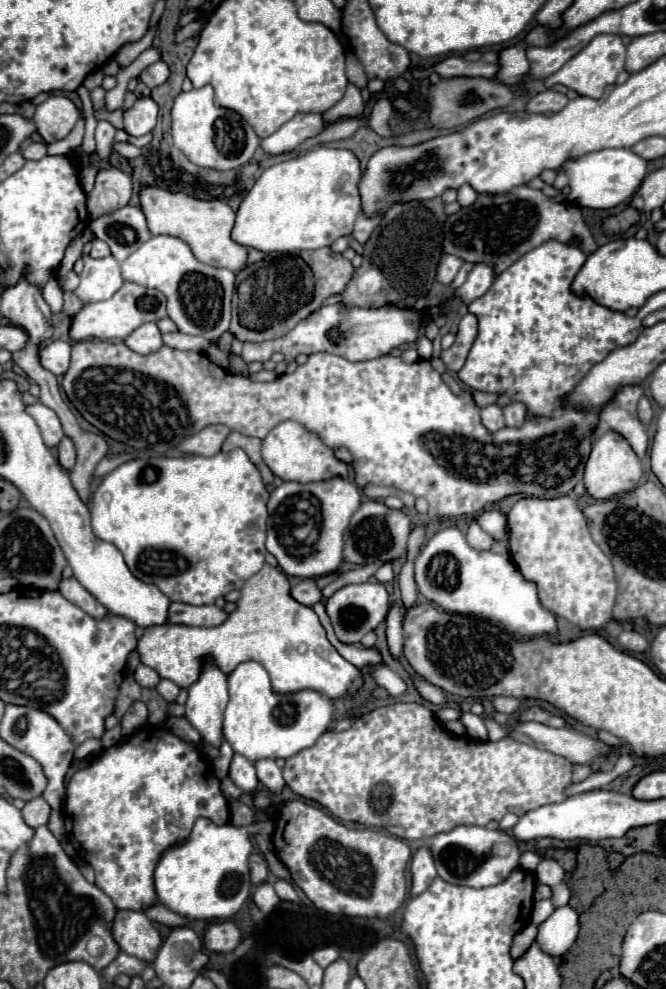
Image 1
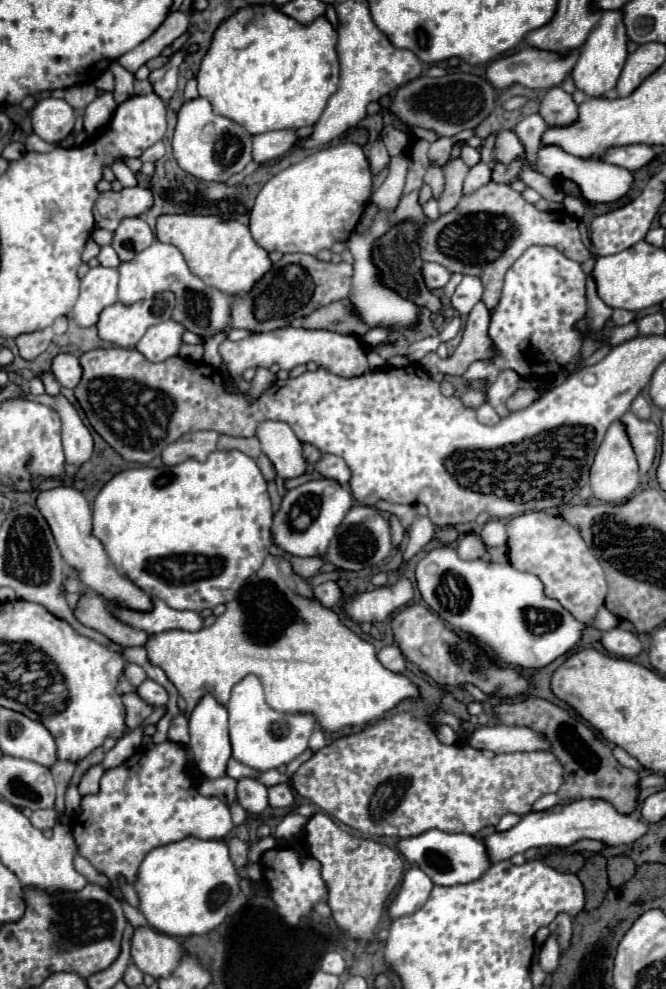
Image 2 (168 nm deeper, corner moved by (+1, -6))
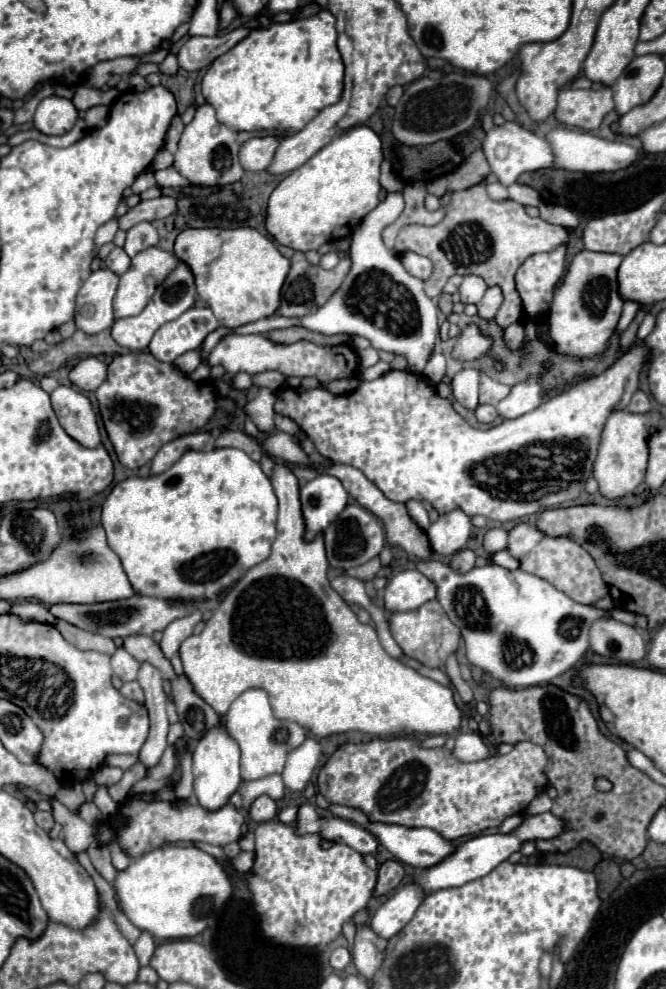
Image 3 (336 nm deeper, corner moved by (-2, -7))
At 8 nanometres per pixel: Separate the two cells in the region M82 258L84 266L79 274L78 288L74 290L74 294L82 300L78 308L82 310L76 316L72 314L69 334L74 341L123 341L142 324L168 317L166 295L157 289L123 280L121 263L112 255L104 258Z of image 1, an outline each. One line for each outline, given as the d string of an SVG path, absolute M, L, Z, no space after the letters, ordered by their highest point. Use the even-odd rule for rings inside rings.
M112 255L104 258L82 258L84 266L79 274L78 288L74 290L74 294L82 300L80 306L108 300L114 296L125 281L121 275L121 263Z
M124 281L118 292L108 300L92 302L78 309L82 310L76 316L72 314L69 334L74 341L123 341L142 324L168 317L167 299L163 292L128 281Z

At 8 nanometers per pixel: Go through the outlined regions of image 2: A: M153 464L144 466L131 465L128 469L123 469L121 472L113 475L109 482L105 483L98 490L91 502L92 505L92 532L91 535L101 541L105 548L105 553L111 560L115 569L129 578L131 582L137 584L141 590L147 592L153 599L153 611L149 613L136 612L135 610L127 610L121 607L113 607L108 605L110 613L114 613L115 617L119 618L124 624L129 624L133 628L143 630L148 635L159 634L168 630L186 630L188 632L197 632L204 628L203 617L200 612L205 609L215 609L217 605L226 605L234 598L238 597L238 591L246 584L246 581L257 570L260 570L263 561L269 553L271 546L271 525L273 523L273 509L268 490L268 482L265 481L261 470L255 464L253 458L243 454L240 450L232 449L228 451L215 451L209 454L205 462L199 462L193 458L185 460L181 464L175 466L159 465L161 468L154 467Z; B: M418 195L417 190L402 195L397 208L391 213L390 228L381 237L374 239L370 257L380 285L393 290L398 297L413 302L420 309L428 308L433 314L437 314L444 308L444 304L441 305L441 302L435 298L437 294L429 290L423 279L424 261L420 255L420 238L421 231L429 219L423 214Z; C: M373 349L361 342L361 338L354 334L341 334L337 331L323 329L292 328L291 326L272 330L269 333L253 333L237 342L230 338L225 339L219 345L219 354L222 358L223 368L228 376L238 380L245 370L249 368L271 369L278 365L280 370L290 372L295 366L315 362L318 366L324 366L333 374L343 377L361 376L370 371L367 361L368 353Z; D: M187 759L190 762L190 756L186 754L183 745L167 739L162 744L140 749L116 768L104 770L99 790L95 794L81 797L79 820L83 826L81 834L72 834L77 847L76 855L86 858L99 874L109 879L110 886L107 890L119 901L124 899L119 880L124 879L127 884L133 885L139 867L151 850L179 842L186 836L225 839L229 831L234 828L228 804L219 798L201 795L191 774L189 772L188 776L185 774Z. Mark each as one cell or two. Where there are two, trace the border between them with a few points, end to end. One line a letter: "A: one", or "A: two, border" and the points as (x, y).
A: two, border (154, 598), (158, 597), (175, 609), (189, 609), (199, 613)
B: two, border (425, 223), (416, 219), (405, 218), (390, 225)
C: one
D: one

